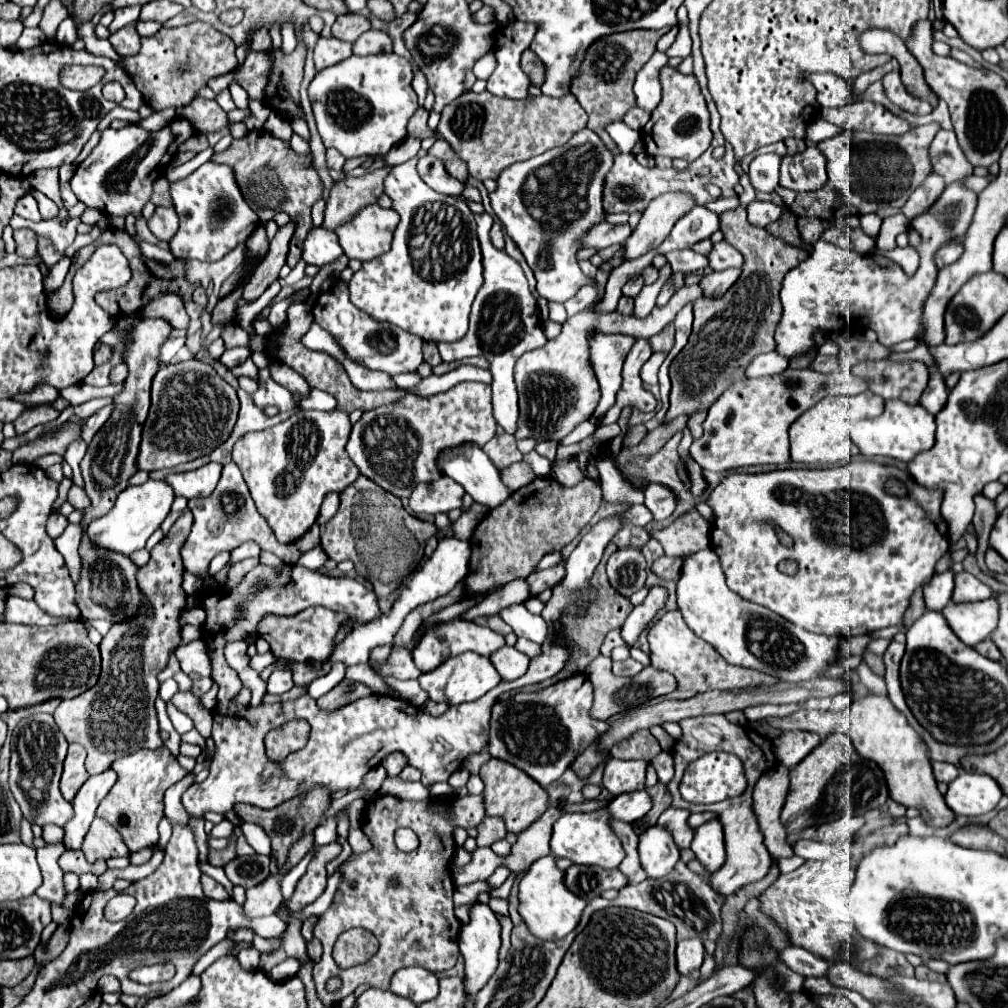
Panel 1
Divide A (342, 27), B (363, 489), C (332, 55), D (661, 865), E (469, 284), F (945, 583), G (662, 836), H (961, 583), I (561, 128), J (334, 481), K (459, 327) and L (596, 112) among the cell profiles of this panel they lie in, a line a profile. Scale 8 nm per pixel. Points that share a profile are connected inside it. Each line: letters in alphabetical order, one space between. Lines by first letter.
A
B
C
D G
E K
F
H
I
J
L

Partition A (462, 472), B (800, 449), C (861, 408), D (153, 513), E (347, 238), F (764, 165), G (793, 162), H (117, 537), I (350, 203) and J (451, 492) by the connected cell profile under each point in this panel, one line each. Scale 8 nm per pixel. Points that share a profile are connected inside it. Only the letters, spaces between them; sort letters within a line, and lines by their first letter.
A
B C
D H
E
F
G
I
J

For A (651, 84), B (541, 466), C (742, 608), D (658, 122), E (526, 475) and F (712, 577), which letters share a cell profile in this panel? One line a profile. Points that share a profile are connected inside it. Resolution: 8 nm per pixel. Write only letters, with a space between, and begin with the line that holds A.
A
B
C F
D
E

